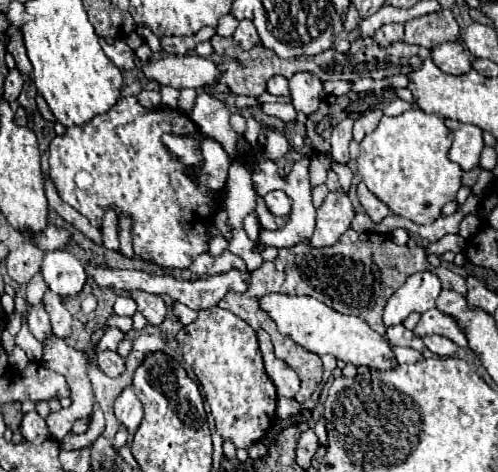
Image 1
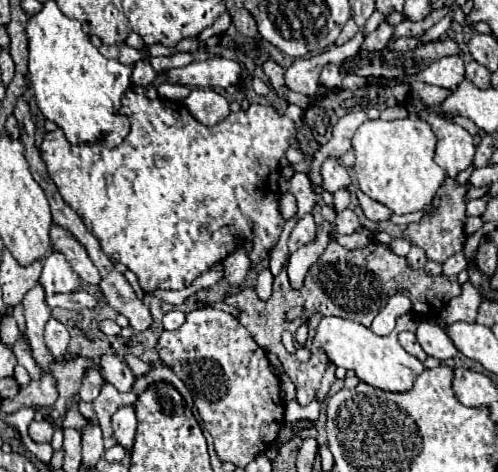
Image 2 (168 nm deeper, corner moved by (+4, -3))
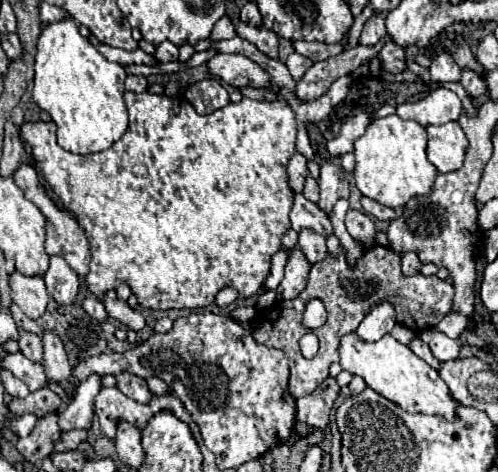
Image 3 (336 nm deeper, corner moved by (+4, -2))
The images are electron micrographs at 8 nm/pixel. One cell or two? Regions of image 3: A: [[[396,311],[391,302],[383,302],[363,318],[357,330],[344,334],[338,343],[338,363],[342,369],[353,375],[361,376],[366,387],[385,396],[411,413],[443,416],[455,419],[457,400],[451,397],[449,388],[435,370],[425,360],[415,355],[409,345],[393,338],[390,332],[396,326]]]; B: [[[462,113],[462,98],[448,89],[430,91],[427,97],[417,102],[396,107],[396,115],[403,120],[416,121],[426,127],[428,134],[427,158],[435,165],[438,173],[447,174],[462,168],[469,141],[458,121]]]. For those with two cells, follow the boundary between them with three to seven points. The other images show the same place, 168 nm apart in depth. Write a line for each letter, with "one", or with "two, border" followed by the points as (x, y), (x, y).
A: two, border (356, 331), (366, 341), (374, 341), (387, 333), (389, 334)
B: two, border (457, 121), (453, 120), (425, 126)

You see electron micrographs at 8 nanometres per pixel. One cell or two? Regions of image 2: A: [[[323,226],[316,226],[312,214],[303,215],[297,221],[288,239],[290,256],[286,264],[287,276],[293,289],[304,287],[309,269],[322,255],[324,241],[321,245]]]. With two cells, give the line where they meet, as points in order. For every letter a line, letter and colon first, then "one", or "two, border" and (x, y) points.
A: two, border (318, 226), (315, 237), (311, 242), (290, 253)

